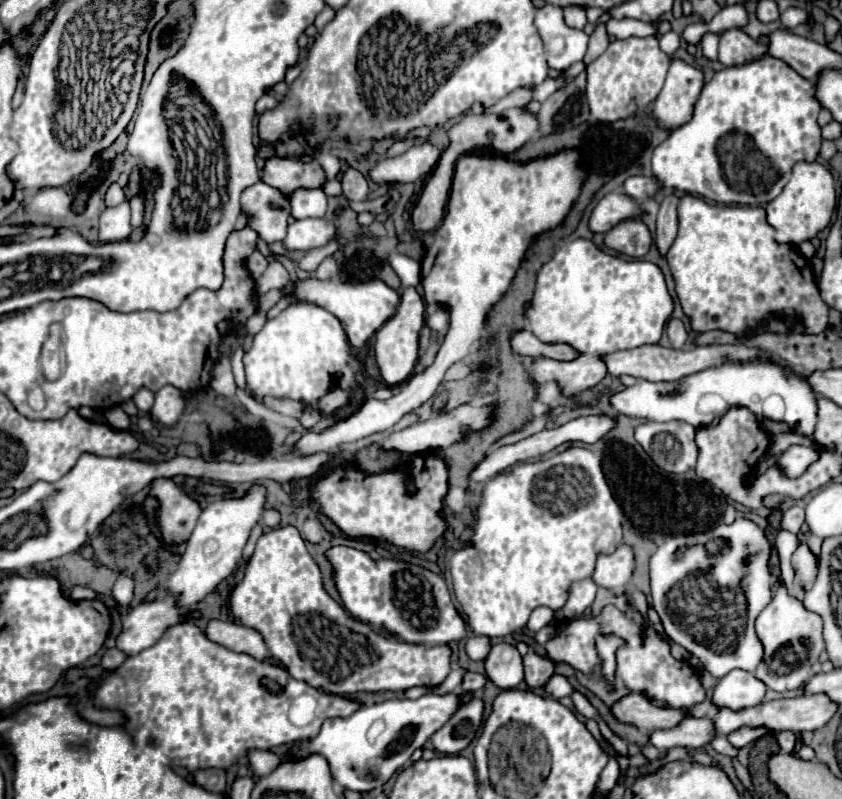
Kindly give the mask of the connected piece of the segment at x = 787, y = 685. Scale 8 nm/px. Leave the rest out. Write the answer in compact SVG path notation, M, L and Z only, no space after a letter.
M780 584L772 602L756 618L756 632L760 642L764 644L764 660L756 668L756 676L764 680L770 690L786 692L800 688L800 684L808 680L812 664L824 650L822 618L814 612L808 612L802 600L798 600L794 594L788 592L784 584Z

